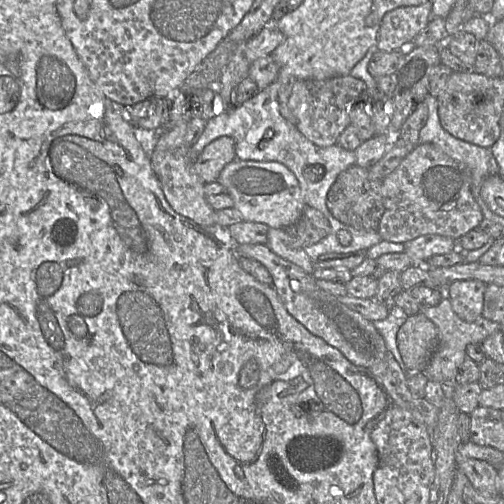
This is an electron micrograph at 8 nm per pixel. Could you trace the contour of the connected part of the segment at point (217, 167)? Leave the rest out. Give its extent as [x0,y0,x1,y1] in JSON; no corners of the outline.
[194,136,235,182]

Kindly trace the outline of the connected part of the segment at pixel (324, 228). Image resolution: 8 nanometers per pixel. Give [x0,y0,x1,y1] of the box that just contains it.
[285,205,330,249]

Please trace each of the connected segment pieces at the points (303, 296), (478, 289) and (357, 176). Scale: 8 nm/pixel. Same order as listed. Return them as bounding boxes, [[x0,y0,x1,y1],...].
[[234,244,387,368],[444,280,486,322],[326,164,384,231]]

